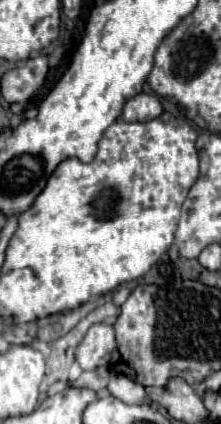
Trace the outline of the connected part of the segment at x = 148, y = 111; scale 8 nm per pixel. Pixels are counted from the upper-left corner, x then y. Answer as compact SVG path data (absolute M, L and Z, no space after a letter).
M141 93L125 103L123 119L125 121L149 121L149 119L159 117L161 111L163 111L163 107L155 95Z

